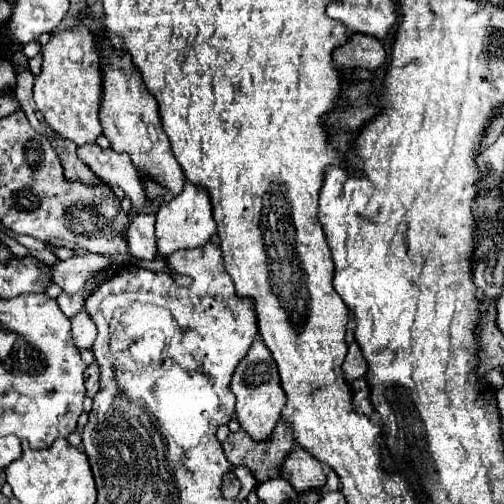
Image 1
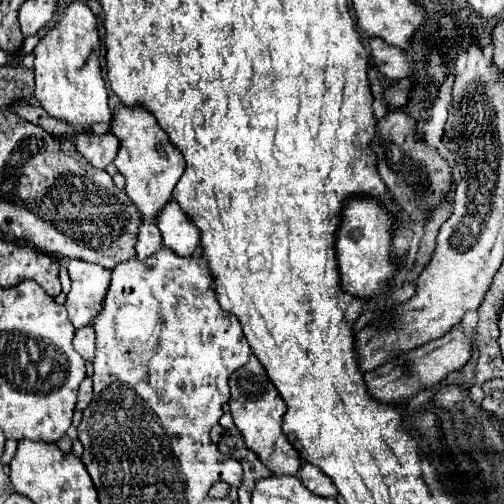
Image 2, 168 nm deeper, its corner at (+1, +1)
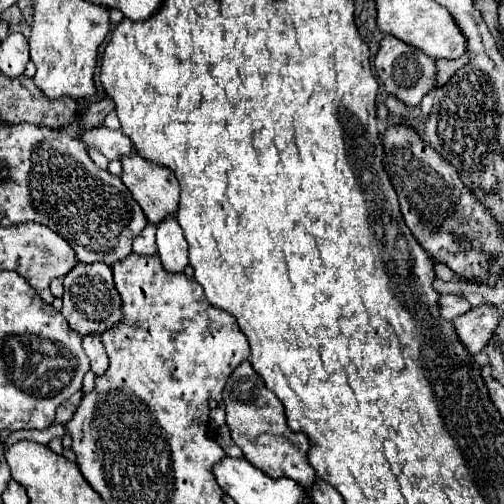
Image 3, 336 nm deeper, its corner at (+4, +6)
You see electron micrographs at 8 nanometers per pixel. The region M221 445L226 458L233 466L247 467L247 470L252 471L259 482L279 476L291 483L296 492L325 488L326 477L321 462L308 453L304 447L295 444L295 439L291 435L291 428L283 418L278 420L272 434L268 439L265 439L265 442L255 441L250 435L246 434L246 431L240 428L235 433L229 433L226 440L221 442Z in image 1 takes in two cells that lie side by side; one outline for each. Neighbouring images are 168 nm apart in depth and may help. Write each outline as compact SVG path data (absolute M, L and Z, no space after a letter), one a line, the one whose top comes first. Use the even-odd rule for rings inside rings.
M283 418L278 420L265 442L255 441L240 428L235 433L229 433L221 445L233 466L247 467L259 482L280 476L286 456L296 446L291 428Z
M295 446L290 450L280 470L280 478L291 483L296 492L325 488L326 477L321 462L304 447Z

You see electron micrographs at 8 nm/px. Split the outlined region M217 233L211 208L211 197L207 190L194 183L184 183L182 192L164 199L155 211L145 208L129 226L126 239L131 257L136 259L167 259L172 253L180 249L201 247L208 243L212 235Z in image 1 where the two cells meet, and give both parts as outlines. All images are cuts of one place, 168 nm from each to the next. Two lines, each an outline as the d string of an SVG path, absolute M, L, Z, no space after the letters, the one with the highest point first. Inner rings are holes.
M184 183L182 192L164 199L161 206L156 207L155 236L157 243L156 259L167 259L180 249L201 247L208 243L212 235L217 233L211 208L211 197L207 190L194 183Z
M145 208L129 226L126 239L131 257L152 260L156 257L157 243L155 236L156 211Z

